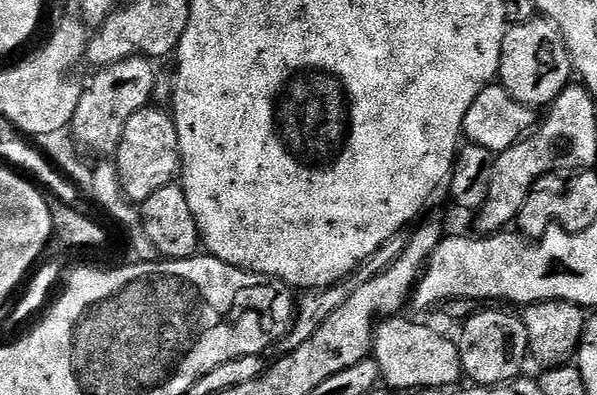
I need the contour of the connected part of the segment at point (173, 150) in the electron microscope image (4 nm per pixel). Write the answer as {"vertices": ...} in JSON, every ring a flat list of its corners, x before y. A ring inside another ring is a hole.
{"vertices":[[147,106,136,110,136,114,128,118,128,126,124,126,124,134,120,138,120,146,116,153,116,183,122,195,135,206,140,206,148,198,152,198,156,190,175,183,182,171,180,138,176,134,174,118,167,109,165,112,162,108,165,107]]}

